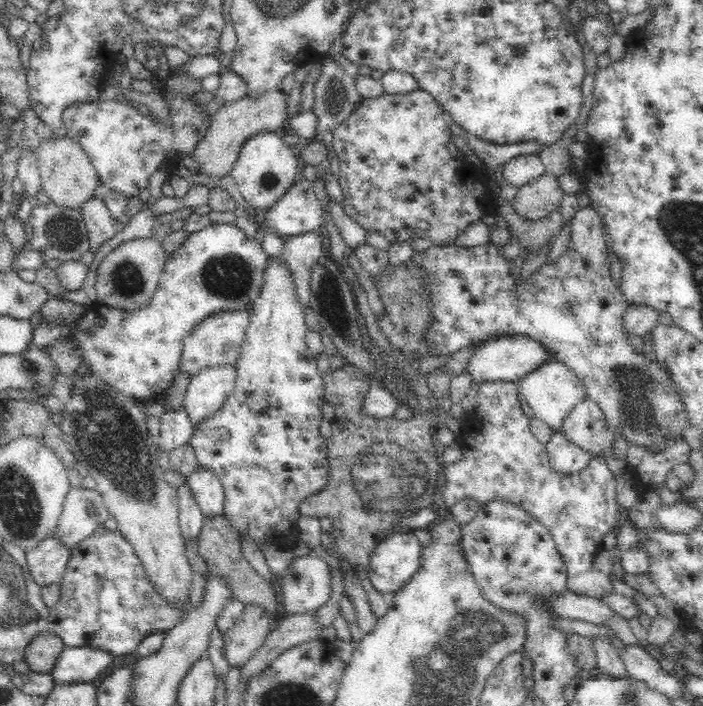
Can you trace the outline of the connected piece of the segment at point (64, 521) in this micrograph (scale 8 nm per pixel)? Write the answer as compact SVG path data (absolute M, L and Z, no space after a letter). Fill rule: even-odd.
M71 486L63 500L63 509L57 523L62 541L73 547L90 536L110 518L110 511L102 495L96 490Z

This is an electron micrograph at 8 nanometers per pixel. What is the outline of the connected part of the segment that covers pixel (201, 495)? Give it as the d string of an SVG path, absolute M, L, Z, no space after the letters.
M197 468L189 476L185 477L187 488L190 489L191 497L195 504L206 517L214 519L223 516L223 493L222 483L209 470Z

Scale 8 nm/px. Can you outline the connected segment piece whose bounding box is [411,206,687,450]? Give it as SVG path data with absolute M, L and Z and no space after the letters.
M592 206L579 208L570 218L568 228L568 248L554 262L545 261L524 280L520 274L512 273L516 262L504 258L501 248L490 241L478 246L459 246L454 243L436 247L430 244L424 252L414 252L412 264L422 273L430 311L423 342L429 354L438 357L452 355L462 348L500 337L522 336L535 340L549 354L550 359L566 363L573 370L583 382L587 398L599 405L616 434L627 438L629 443L638 443L644 448L655 445L657 450L662 450L668 435L681 437L681 428L685 427L687 421L679 394L674 390L666 370L654 358L634 350L621 330L622 314L628 303L610 272L610 248L606 244L600 215Z

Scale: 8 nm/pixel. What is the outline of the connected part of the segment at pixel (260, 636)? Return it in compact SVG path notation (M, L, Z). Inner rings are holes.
M245 606L242 616L223 634L223 653L229 669L241 667L256 654L273 624L261 606Z

